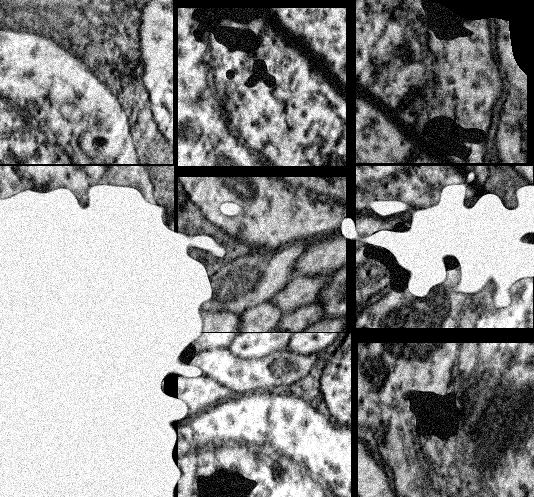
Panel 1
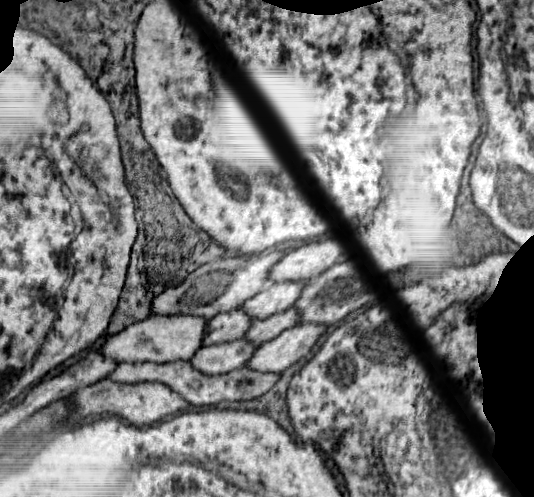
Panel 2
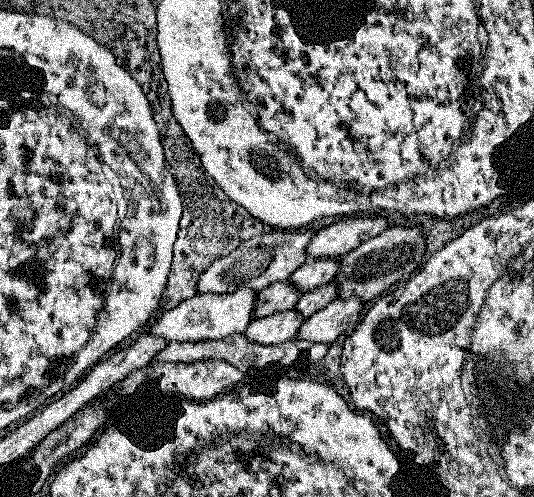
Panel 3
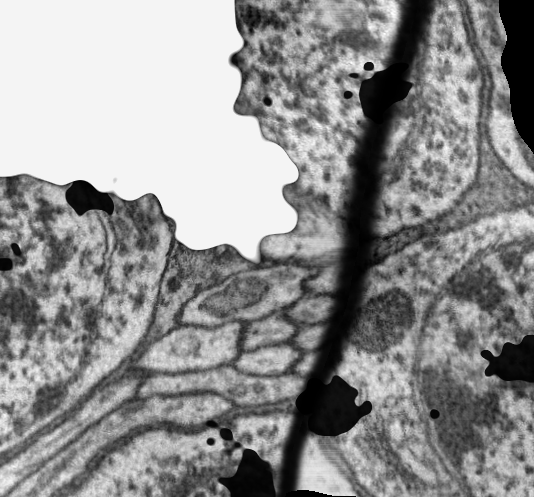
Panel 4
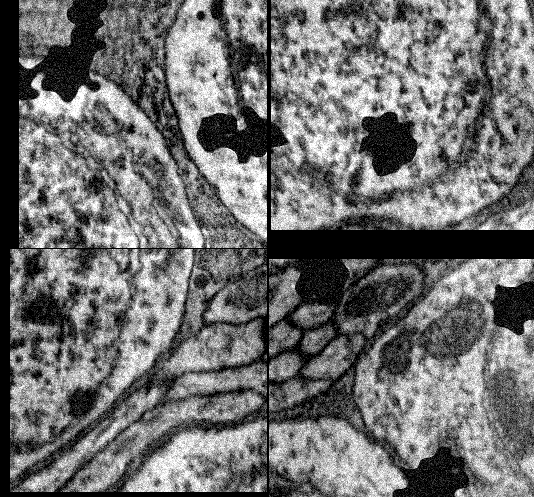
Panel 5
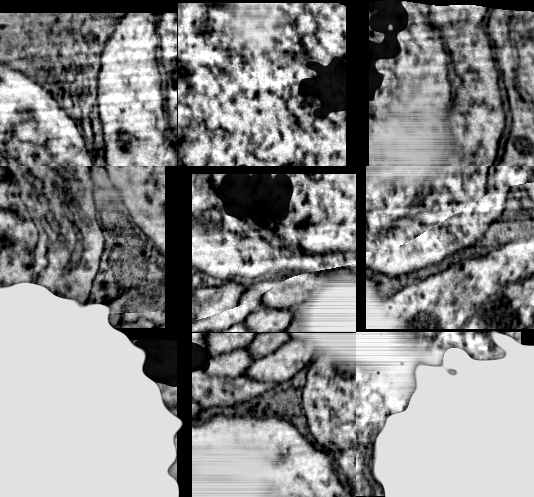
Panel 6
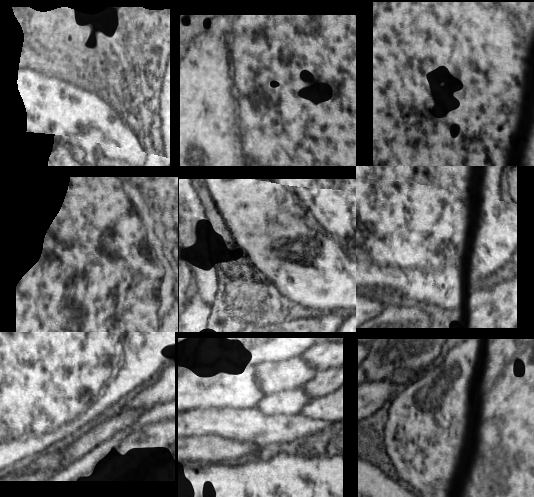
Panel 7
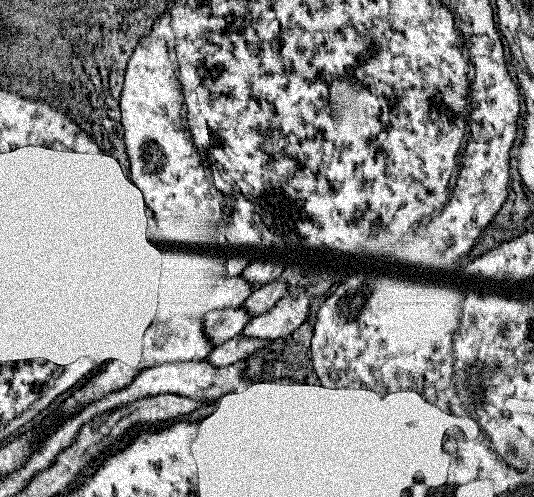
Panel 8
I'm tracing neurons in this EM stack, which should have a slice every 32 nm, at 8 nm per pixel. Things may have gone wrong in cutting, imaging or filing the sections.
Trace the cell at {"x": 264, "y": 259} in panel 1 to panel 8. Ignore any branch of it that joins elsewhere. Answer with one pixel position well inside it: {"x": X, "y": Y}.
{"x": 216, "y": 287}

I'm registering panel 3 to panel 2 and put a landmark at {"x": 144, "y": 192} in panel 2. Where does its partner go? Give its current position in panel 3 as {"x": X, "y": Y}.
{"x": 184, "y": 171}

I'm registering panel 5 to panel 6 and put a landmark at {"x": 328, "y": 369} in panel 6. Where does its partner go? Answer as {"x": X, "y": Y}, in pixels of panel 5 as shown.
{"x": 374, "y": 363}

